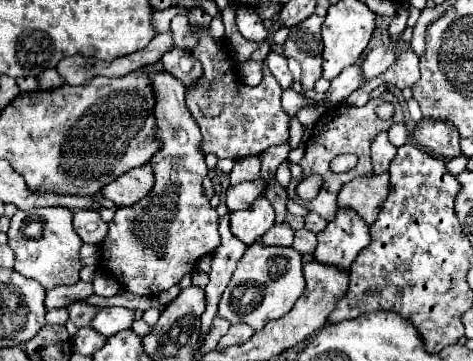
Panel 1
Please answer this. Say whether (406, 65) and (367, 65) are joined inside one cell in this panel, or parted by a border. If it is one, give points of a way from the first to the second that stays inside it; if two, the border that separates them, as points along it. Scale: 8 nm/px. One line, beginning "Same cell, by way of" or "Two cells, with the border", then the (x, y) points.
Two cells, with the border (366, 81), (371, 81), (371, 79), (385, 74), (385, 71), (392, 67), (393, 63), (397, 62), (399, 46)

